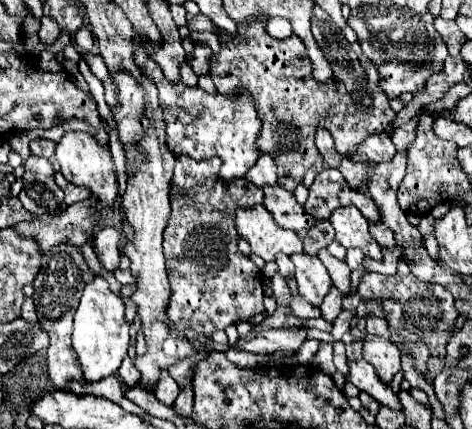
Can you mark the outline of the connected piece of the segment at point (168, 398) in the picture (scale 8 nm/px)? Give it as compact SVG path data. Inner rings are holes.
M164 369L162 371L162 375L160 375L160 381L158 381L158 387L156 387L156 399L160 401L160 403L164 403L164 405L172 405L174 403L174 399L178 397L178 391L180 391L180 387L176 385L176 381L172 379L172 375Z

